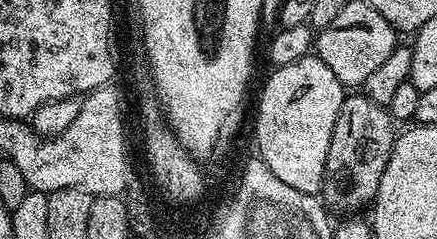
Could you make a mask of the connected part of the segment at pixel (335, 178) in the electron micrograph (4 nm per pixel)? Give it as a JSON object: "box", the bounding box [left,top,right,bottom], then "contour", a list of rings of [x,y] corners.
{"box":[320,92,396,212],"contour":[[[350,92],[343,97],[340,116],[336,116],[328,148],[320,191],[331,211],[358,212],[356,210],[361,206],[369,207],[373,203],[380,188],[380,176],[384,176],[384,168],[388,168],[388,156],[392,156],[395,137],[396,123],[387,107],[376,104],[364,92]]]}

